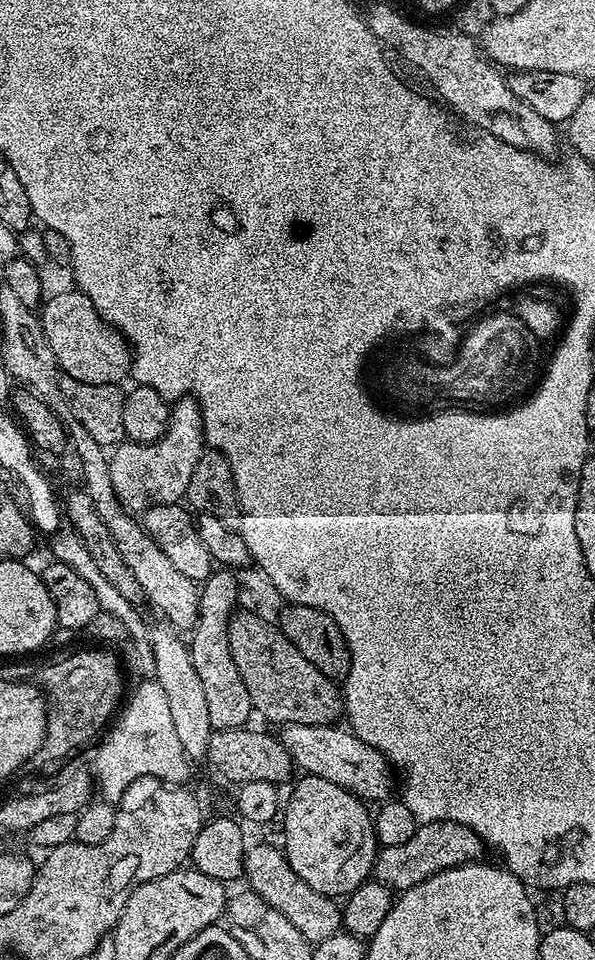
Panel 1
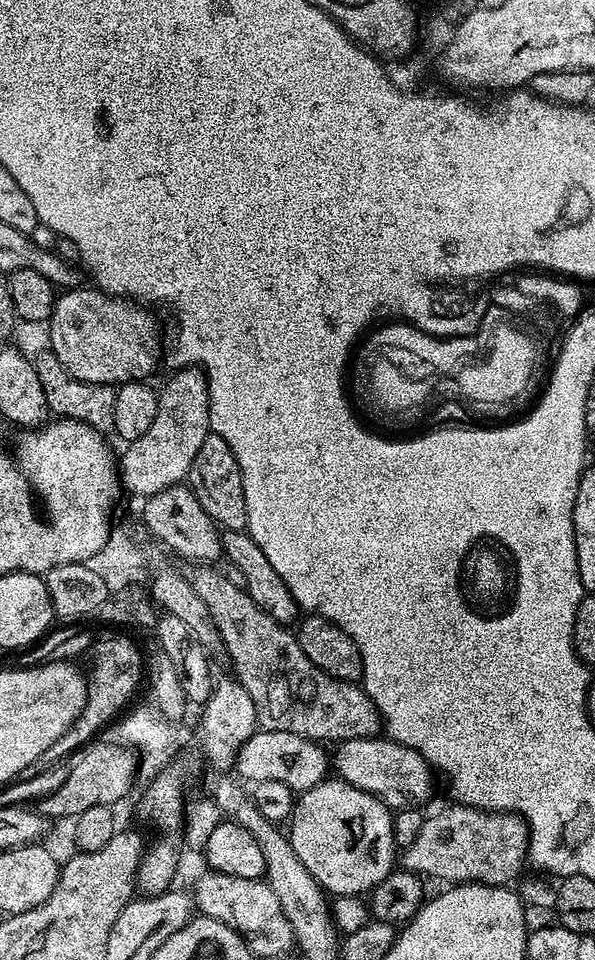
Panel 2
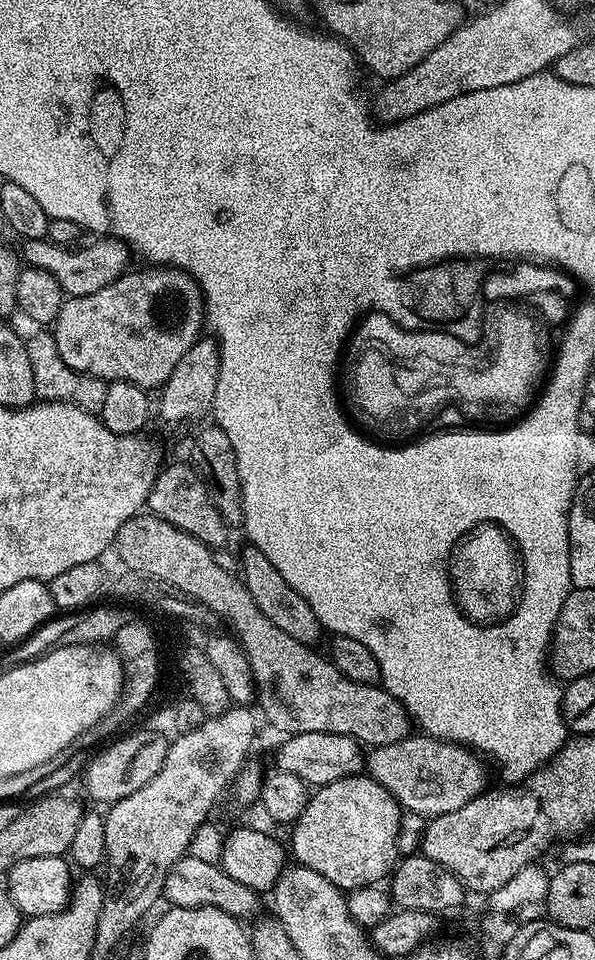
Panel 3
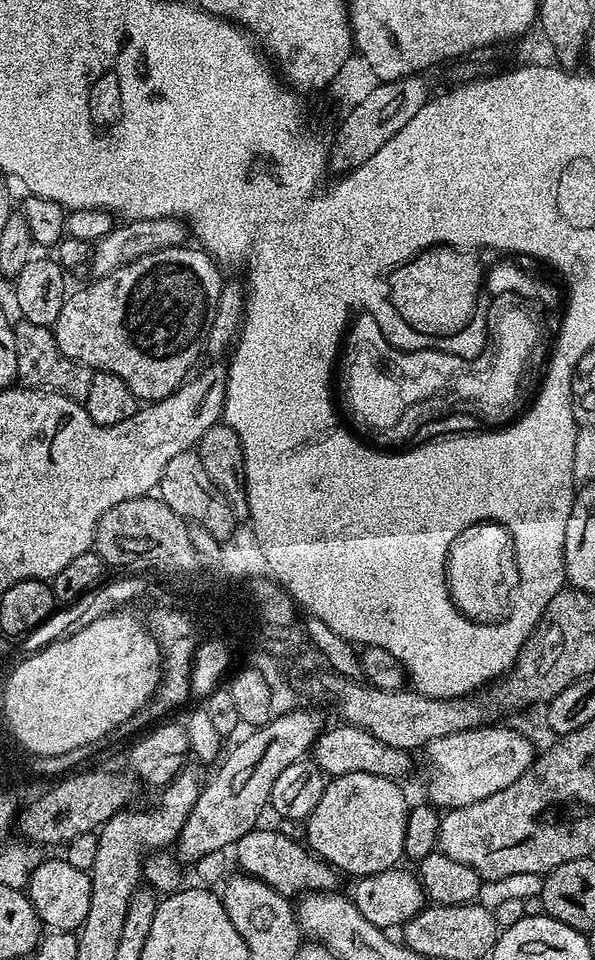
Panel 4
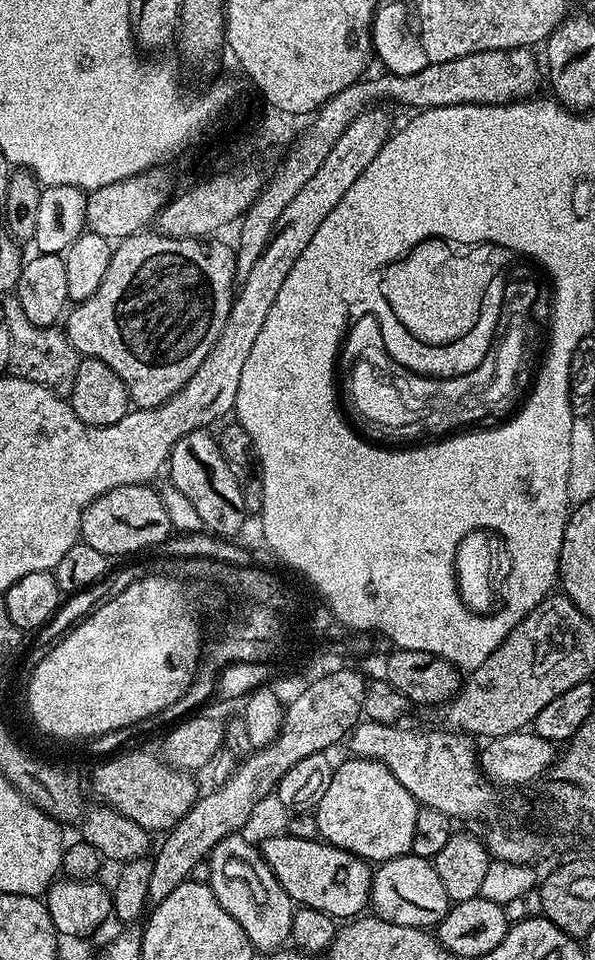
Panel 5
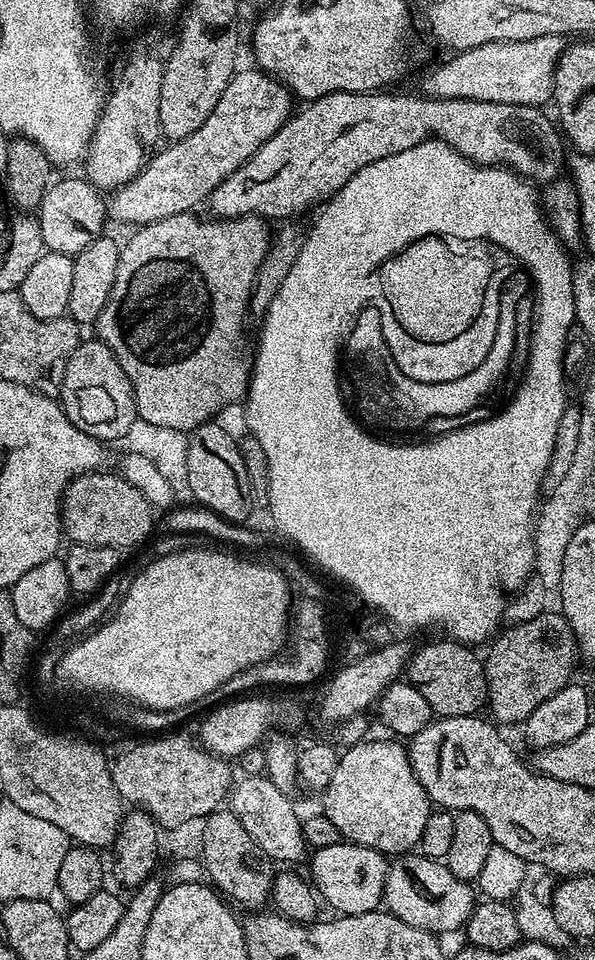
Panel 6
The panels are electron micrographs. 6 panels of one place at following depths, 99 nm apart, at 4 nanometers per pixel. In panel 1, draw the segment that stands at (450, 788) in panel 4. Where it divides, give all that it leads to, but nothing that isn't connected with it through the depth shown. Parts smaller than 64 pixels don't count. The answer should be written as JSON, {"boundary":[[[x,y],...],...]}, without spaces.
{"boundary":[[[335,723],[285,724],[279,729],[278,738],[288,751],[288,757],[293,765],[301,773],[326,778],[326,782],[334,782],[334,786],[342,786],[365,802],[387,801],[394,792],[392,765],[377,748],[355,736],[351,730],[336,727],[340,726]]]}

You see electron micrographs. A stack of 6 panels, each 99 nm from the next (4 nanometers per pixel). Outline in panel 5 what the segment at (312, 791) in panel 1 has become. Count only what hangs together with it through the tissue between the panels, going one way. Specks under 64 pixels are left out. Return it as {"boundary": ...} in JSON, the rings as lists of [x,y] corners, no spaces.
{"boundary":[[[347,758],[335,765],[330,786],[314,809],[319,839],[369,862],[393,860],[411,853],[418,807],[410,790],[376,760]]]}

